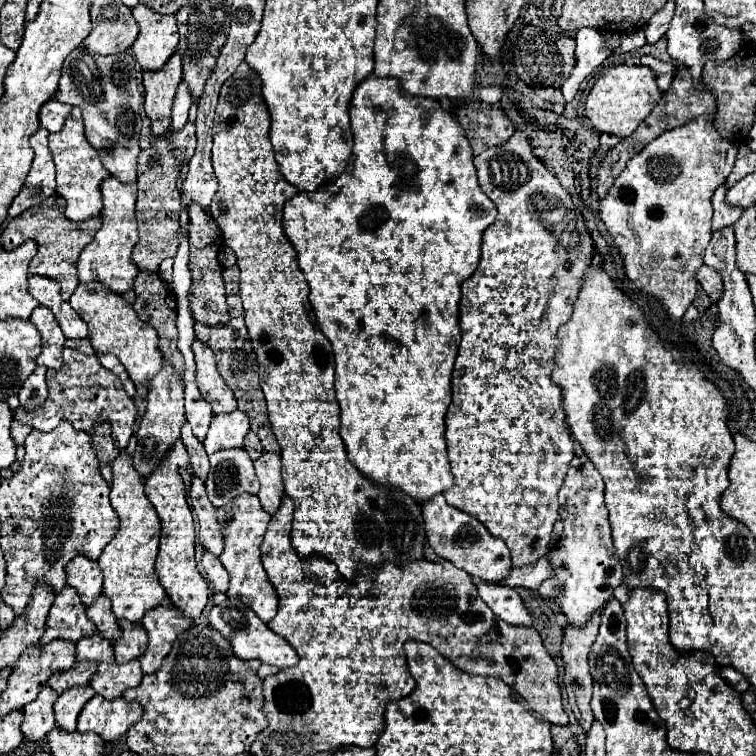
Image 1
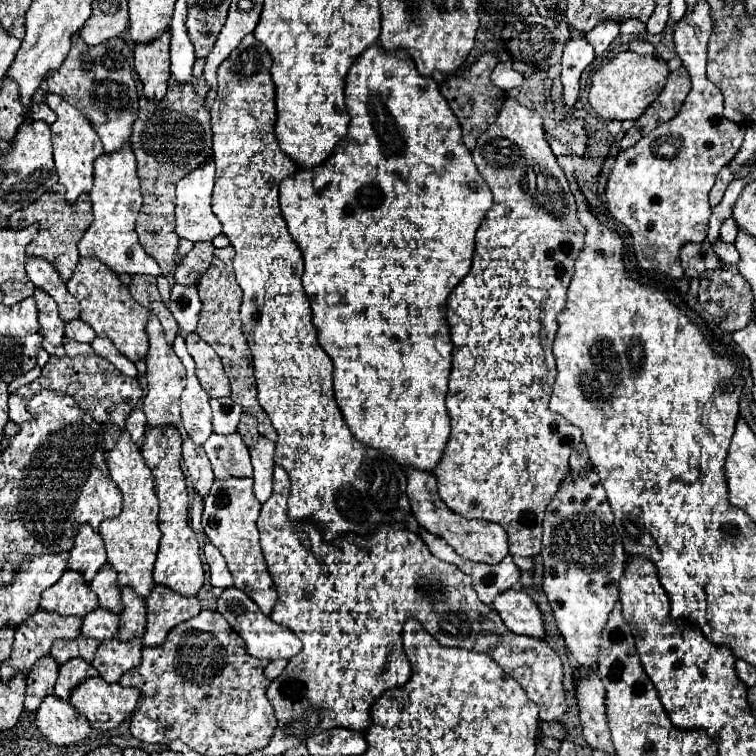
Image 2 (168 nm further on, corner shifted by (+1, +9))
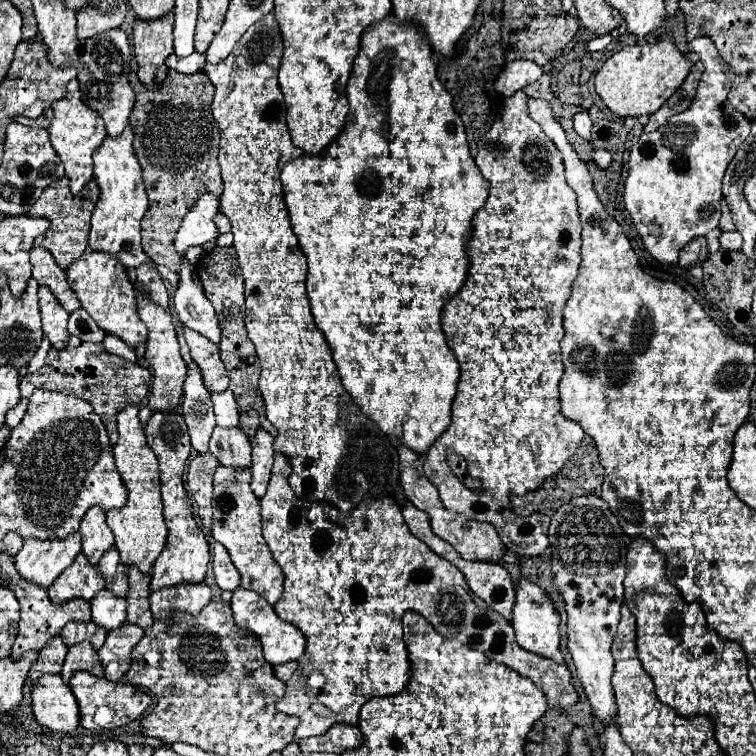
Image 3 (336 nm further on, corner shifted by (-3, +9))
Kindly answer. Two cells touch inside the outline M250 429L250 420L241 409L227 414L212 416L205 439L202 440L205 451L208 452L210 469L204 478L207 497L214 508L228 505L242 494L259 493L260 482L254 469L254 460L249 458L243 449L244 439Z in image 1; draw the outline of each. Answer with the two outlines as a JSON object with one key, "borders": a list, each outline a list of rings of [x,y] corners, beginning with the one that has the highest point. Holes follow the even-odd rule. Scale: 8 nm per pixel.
{"borders":[[[[241,409],[212,416],[205,439],[202,440],[208,455],[218,450],[242,448],[250,429],[250,420]]],[[[242,448],[223,449],[209,455],[210,469],[204,478],[207,497],[214,508],[228,505],[242,494],[259,493],[254,460]]]]}

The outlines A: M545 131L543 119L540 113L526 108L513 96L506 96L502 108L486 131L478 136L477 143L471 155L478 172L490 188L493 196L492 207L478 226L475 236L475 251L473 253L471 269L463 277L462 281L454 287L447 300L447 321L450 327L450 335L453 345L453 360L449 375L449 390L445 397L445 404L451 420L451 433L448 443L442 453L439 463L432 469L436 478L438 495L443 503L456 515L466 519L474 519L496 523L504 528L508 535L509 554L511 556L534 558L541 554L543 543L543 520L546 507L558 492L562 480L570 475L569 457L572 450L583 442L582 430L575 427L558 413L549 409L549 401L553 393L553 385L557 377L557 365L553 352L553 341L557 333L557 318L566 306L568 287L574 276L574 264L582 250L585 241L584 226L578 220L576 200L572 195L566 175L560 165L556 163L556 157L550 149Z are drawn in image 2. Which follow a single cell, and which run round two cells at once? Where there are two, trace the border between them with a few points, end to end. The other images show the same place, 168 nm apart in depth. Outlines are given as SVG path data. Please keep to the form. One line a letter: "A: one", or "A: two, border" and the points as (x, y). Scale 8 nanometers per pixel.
A: one

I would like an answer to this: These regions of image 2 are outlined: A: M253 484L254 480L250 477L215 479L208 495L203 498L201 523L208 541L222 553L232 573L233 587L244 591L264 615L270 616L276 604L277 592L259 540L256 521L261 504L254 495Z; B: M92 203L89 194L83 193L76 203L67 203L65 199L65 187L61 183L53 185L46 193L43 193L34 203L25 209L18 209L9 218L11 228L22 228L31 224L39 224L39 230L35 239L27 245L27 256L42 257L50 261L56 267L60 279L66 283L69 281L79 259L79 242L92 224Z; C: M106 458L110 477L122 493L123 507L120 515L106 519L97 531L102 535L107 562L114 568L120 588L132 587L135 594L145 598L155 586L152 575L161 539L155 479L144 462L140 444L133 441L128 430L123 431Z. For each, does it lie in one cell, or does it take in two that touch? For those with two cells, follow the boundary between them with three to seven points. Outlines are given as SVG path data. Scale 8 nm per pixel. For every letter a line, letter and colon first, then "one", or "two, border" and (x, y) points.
A: one
B: one
C: one

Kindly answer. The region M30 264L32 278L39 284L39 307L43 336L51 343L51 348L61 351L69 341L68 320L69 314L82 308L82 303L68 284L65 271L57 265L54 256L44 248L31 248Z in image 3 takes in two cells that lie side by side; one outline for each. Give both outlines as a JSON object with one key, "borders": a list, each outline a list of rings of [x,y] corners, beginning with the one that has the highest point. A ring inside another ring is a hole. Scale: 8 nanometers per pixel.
{"borders":[[[[31,248],[30,264],[32,278],[52,291],[66,313],[82,308],[82,303],[68,284],[65,271],[57,265],[54,256],[44,248]]],[[[39,286],[39,307],[43,336],[49,339],[51,348],[61,351],[69,341],[67,328],[69,314],[58,303],[52,291],[45,286]]]]}

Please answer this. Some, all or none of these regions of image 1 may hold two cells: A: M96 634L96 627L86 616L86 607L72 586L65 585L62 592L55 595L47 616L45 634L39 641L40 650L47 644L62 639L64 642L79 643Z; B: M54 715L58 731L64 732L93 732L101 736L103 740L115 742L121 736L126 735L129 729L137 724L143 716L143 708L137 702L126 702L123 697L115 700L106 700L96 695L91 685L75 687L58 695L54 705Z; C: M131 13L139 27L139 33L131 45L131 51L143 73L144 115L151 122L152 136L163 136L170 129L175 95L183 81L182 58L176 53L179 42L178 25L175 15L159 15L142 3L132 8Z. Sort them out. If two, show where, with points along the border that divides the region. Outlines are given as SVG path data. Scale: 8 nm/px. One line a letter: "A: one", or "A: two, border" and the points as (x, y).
A: one
B: two, border (95, 694), (81, 708), (76, 724), (77, 730)
C: two, border (176, 53), (159, 69), (142, 71)

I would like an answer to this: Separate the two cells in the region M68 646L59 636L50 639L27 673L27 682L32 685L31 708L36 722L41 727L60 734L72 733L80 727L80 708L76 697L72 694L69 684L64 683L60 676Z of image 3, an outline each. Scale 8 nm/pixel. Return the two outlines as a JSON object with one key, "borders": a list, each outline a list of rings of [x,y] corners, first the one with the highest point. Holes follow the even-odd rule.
{"borders":[[[[59,636],[50,639],[49,643],[42,651],[38,652],[38,657],[27,673],[27,682],[31,685],[36,684],[43,675],[60,674],[68,646],[63,643]]],[[[60,674],[43,675],[32,685],[32,714],[41,727],[60,734],[80,727],[80,708]]]]}

